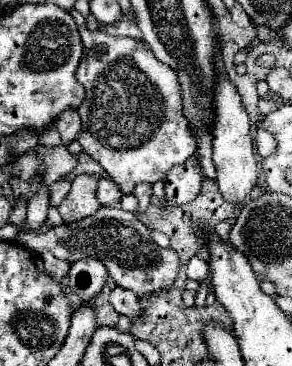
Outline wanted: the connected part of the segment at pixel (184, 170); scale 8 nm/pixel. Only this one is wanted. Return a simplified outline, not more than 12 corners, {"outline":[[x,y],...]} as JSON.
{"outline":[[196,157],[166,177],[166,209],[182,207],[200,193]]}

